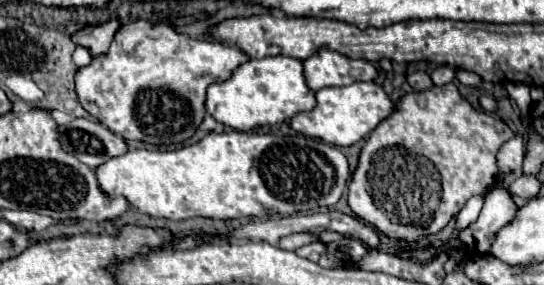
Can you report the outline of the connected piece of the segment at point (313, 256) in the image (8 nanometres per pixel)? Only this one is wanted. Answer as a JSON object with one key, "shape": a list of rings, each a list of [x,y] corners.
{"shape":[[[316,241],[316,243],[310,243],[310,245],[304,245],[304,247],[296,249],[296,253],[298,253],[300,257],[310,259],[310,261],[318,261],[318,257],[320,257],[324,251],[326,251],[326,245],[324,245],[324,243],[320,243],[320,241]]]}

